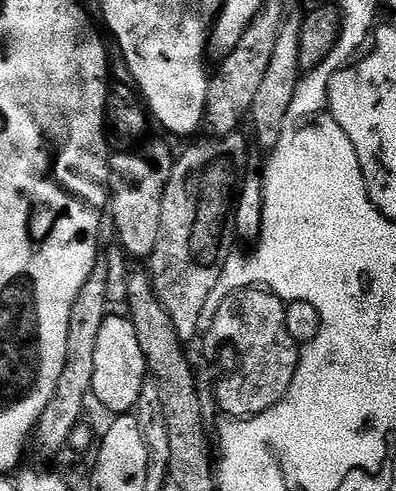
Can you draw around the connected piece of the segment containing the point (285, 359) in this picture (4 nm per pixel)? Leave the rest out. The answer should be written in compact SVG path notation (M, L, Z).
M256 285L245 287L242 291L231 291L229 296L219 305L219 313L215 313L215 321L211 321L211 329L204 332L205 347L217 366L217 387L215 398L218 408L226 411L226 416L235 419L251 419L254 415L267 413L291 389L291 381L295 377L295 369L301 360L302 348L291 337L291 329L287 329L287 303L280 295Z

